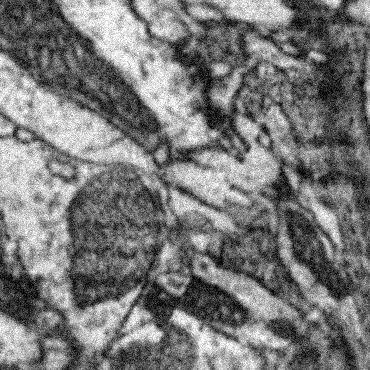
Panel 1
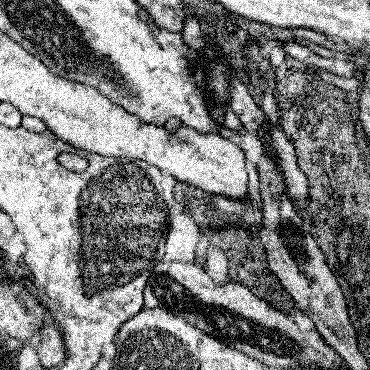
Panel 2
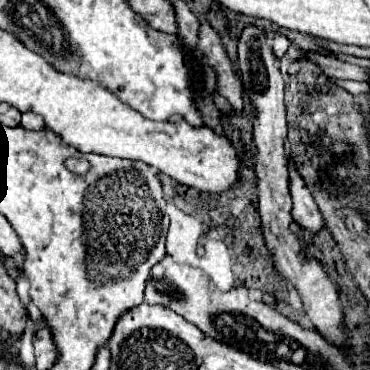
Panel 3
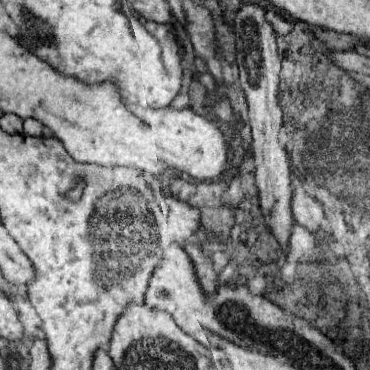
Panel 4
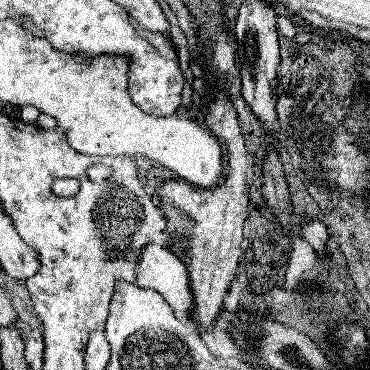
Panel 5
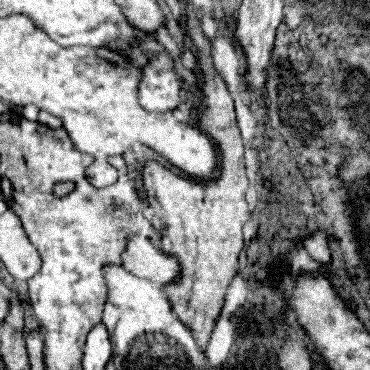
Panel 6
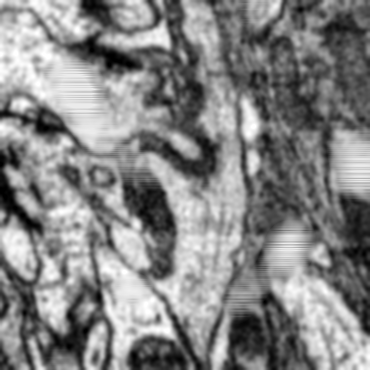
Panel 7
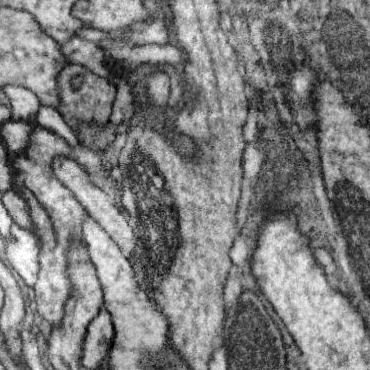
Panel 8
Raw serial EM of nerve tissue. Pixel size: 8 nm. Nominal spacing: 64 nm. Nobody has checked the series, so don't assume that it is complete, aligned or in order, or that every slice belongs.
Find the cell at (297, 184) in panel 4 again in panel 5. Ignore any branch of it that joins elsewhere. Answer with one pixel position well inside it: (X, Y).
(314, 233)

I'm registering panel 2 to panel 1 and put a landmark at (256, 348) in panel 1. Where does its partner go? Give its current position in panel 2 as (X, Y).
(248, 359)

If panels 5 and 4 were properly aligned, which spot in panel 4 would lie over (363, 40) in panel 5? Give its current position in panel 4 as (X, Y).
(361, 30)

